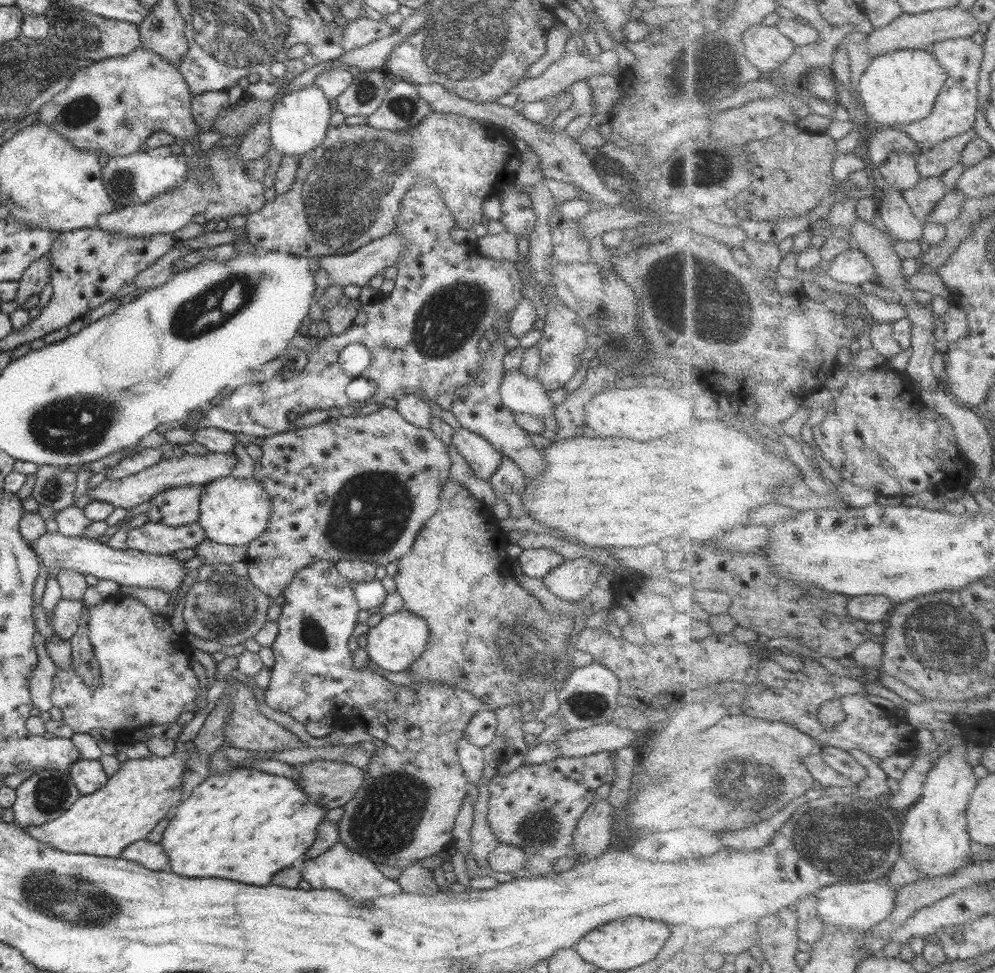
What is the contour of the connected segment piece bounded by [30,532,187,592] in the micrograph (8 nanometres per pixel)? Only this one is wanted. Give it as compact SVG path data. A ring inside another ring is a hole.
M44 533L38 540L30 544L39 556L40 562L48 568L50 575L55 577L63 570L77 570L84 576L92 574L102 580L113 580L121 586L137 586L138 588L159 588L166 592L180 590L187 575L186 561L174 554L148 554L132 549L114 549L97 539L86 536L69 537L60 533Z

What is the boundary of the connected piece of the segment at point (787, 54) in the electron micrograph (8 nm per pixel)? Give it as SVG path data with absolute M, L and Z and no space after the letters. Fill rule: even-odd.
M756 25L750 27L743 39L746 57L762 72L770 73L782 68L794 54L797 44L780 27Z

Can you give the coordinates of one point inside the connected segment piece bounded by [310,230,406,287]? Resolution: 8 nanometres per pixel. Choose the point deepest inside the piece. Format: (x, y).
(358, 267)

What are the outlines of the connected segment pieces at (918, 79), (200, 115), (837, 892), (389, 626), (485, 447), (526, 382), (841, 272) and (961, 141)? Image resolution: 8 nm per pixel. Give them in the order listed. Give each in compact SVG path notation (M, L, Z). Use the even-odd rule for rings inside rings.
M904 49L877 56L859 82L859 94L874 126L900 128L928 118L939 102L949 74L941 60L926 49Z
M206 91L191 98L191 113L201 132L212 131L215 128L217 116L228 108L228 92Z
M890 874L879 880L866 880L862 884L828 886L828 888L822 888L818 894L820 898L818 912L826 925L837 924L837 926L869 930L881 924L897 909L899 890L900 888L893 887Z
M401 610L396 614L383 616L381 621L367 632L367 652L370 660L390 672L402 672L417 664L418 658L427 650L428 623L423 616Z
M464 427L455 429L450 444L464 457L478 478L489 478L500 468L501 452L488 439Z
M518 369L505 372L499 393L504 406L514 414L529 414L544 421L554 412L555 405L537 377L528 377Z
M851 249L838 256L836 261L830 265L828 274L835 281L858 286L866 282L877 282L880 279L874 263L861 249Z
M976 129L945 140L930 151L917 154L919 170L923 177L942 177L962 160L963 152L970 141L978 137Z

